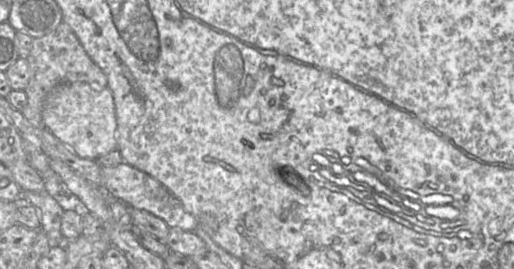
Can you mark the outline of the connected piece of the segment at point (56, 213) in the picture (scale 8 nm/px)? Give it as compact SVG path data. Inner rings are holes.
M21 191L19 197L28 200L38 209L41 219L39 232L47 236L50 247L66 242L61 233L61 219L65 210L53 196L46 191Z

